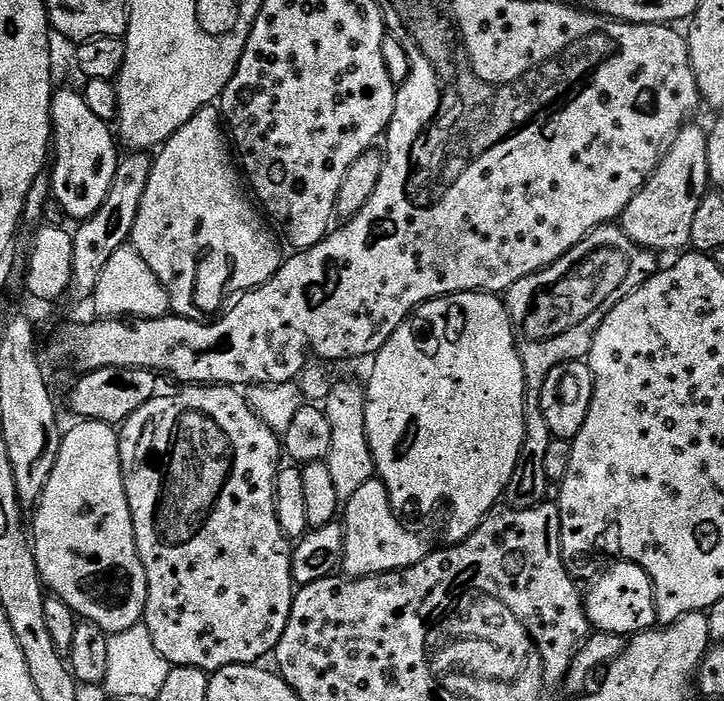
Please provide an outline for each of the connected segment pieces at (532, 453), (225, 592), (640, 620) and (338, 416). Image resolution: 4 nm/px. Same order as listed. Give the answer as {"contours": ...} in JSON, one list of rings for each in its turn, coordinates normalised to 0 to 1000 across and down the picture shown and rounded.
{"contours":[[[[849,318],[836,320],[819,328],[814,337],[804,340],[798,351],[793,351],[771,374],[735,394],[721,397],[721,402],[710,402],[710,408],[699,418],[702,452],[707,456],[707,471],[713,475],[713,498],[721,511],[724,529],[724,629],[715,659],[710,665],[710,676],[704,676],[699,719],[704,725],[742,725],[758,712],[760,686],[754,682],[754,641],[760,638],[764,619],[760,608],[754,608],[754,596],[749,596],[749,573],[746,558],[751,549],[754,534],[765,528],[765,522],[780,519],[789,514],[807,514],[818,498],[820,476],[826,465],[859,431],[859,425],[881,414],[899,394],[909,387],[907,361],[884,354],[862,332],[860,325]]],[[[254,551],[247,555],[239,565],[227,565],[217,562],[207,573],[202,573],[202,579],[196,579],[185,591],[180,591],[180,596],[171,601],[164,612],[166,623],[166,663],[169,665],[169,676],[171,678],[171,698],[174,699],[174,710],[180,722],[180,733],[185,745],[185,762],[188,763],[188,777],[191,779],[191,790],[196,796],[196,807],[202,813],[202,825],[204,826],[204,852],[202,853],[202,870],[196,889],[203,893],[207,910],[213,916],[213,922],[218,922],[218,933],[224,933],[224,939],[229,939],[233,949],[238,950],[268,950],[276,953],[289,961],[300,959],[304,953],[312,950],[323,950],[325,947],[354,947],[365,934],[380,932],[384,916],[390,910],[390,899],[395,899],[395,887],[401,887],[401,870],[403,869],[403,853],[406,849],[406,829],[403,825],[403,785],[405,772],[390,756],[390,750],[384,745],[381,733],[381,676],[390,666],[390,628],[383,618],[376,616],[369,608],[354,595],[354,588],[343,578],[338,561],[327,556],[320,551]]],[[[851,802],[834,822],[819,826],[818,846],[809,850],[812,889],[825,902],[841,902],[872,910],[881,902],[894,902],[907,889],[906,843],[887,807]]],[[[460,546],[454,565],[445,575],[448,588],[456,602],[456,648],[450,658],[456,670],[456,682],[461,682],[461,699],[467,699],[467,710],[471,716],[479,716],[506,686],[519,679],[519,660],[511,642],[511,631],[506,625],[506,553],[497,548]]]]}

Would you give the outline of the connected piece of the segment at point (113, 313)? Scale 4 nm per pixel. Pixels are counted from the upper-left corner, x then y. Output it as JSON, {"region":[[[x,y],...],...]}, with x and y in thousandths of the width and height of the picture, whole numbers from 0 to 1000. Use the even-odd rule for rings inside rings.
{"region":[[[181,347],[170,348],[157,357],[152,374],[146,374],[146,385],[141,385],[141,397],[135,397],[135,408],[130,414],[126,432],[140,452],[144,454],[186,454],[191,456],[211,456],[220,451],[231,451],[235,445],[232,421],[218,402],[213,385],[202,379],[196,362],[182,352]]]}

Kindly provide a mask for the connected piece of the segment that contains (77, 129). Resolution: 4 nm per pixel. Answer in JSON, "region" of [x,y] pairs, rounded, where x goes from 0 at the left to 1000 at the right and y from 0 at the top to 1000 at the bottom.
{"region":[[[88,126],[72,133],[72,193],[75,195],[75,233],[69,240],[72,254],[72,278],[86,294],[90,310],[95,315],[115,317],[123,314],[146,288],[146,277],[152,277],[152,265],[157,260],[157,248],[163,233],[160,211],[163,200],[152,184],[151,173],[142,171],[124,157],[119,143],[109,130]]]}

